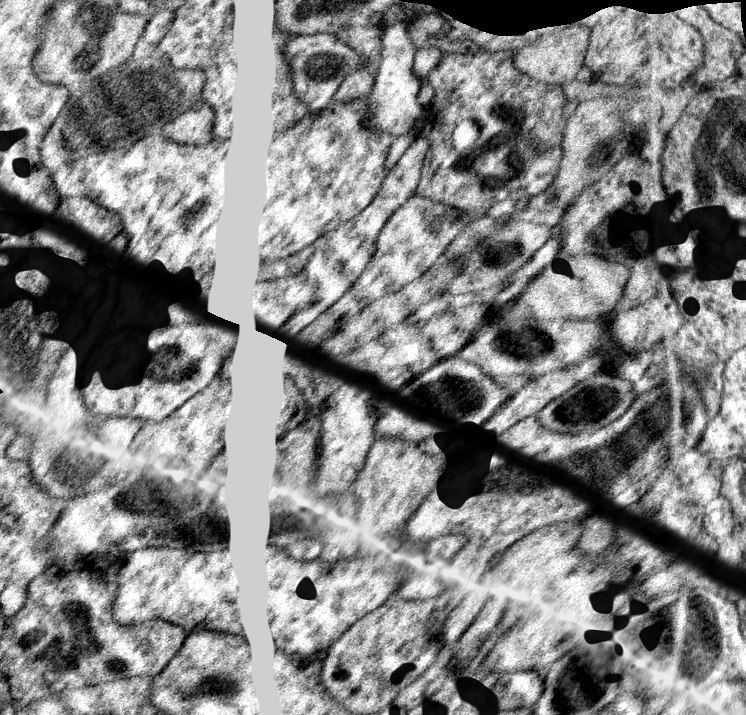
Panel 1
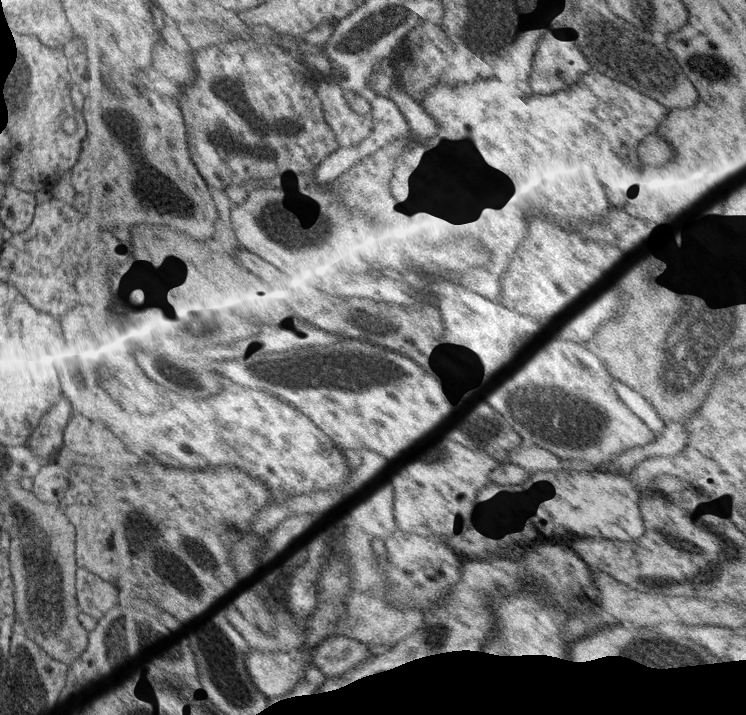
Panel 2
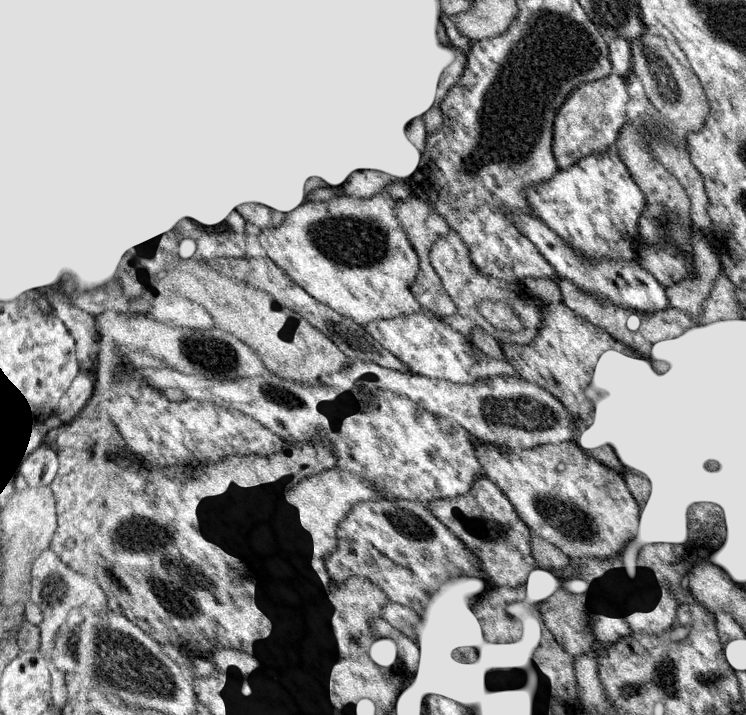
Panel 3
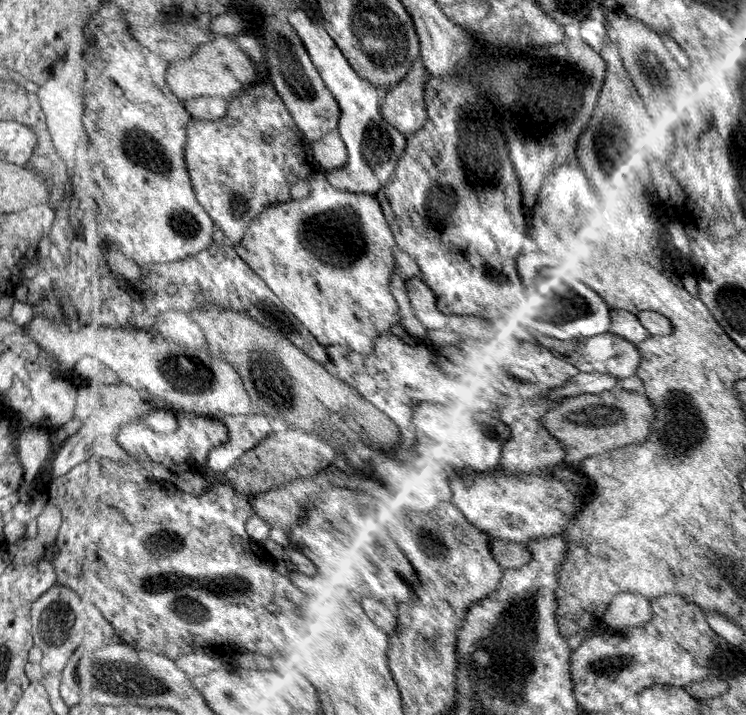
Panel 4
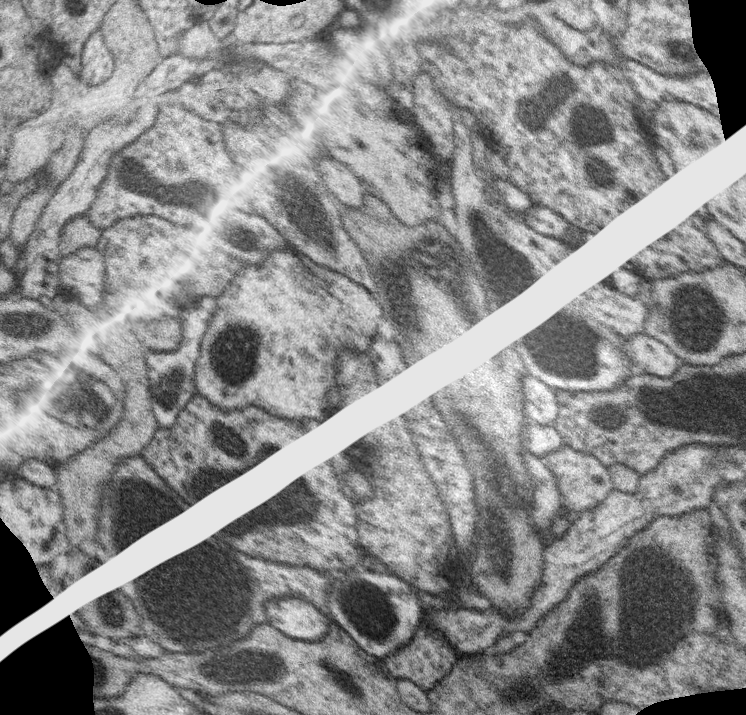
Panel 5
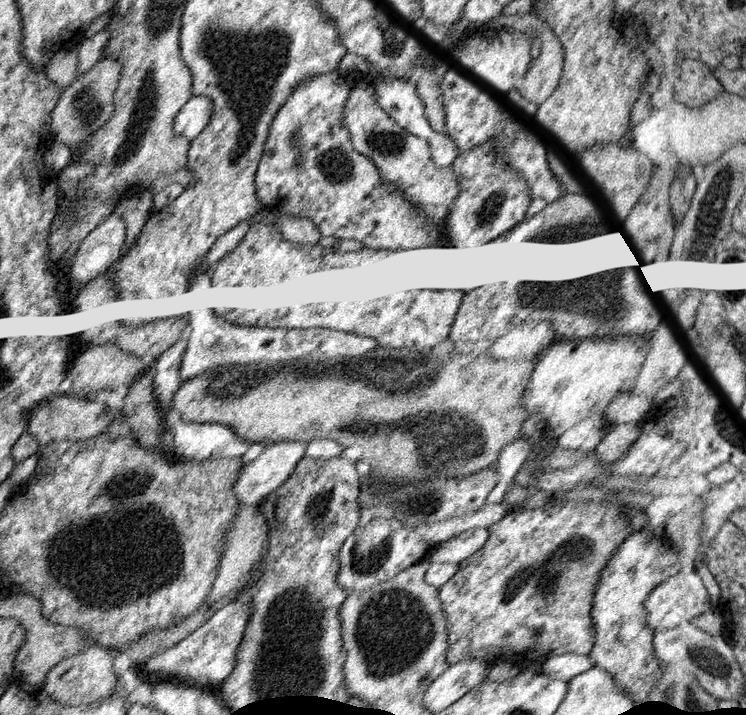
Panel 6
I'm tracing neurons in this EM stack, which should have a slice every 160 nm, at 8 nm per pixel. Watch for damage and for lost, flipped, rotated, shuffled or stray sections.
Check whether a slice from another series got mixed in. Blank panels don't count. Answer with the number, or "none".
none

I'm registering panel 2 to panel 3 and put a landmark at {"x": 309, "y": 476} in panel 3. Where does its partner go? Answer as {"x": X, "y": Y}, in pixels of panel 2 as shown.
{"x": 328, "y": 453}

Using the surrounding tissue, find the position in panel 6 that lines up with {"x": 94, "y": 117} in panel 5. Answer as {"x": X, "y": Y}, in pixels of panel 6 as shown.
{"x": 666, "y": 85}

